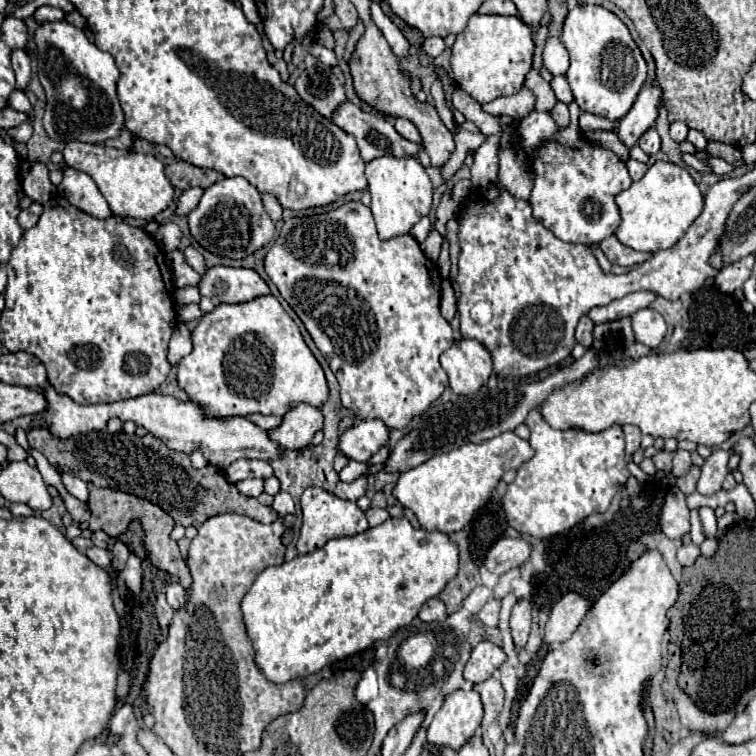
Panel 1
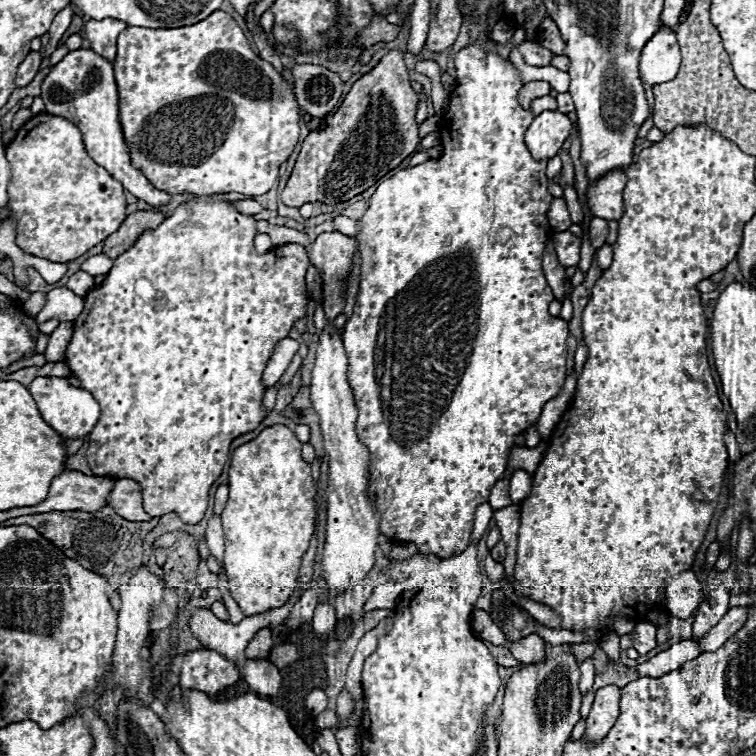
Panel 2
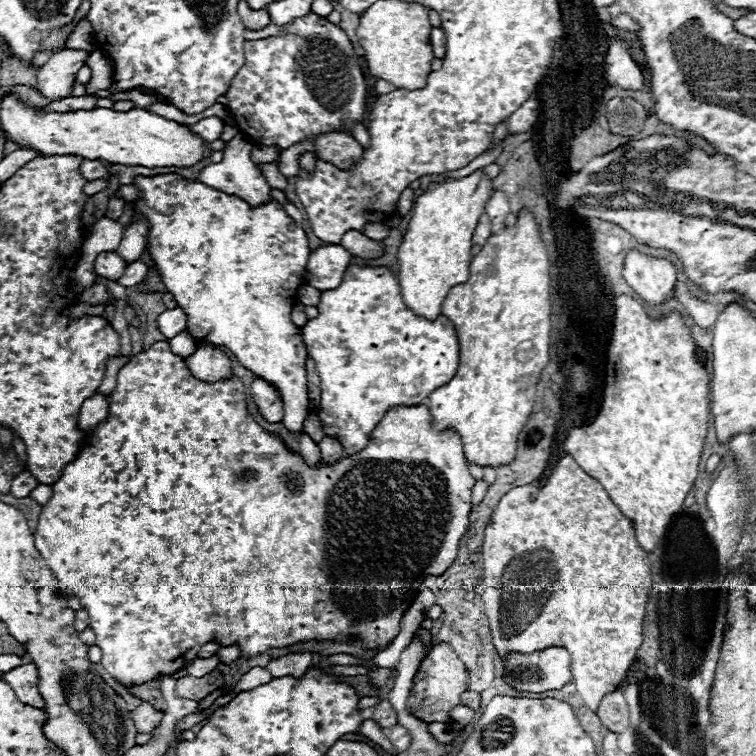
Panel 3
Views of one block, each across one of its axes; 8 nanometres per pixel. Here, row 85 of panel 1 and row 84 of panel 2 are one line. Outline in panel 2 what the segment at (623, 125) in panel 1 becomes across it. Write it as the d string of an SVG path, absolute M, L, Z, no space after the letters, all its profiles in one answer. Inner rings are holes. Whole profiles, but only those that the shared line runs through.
M662 26L644 46L640 56L640 78L654 86L668 82L680 68L680 46L674 28Z

